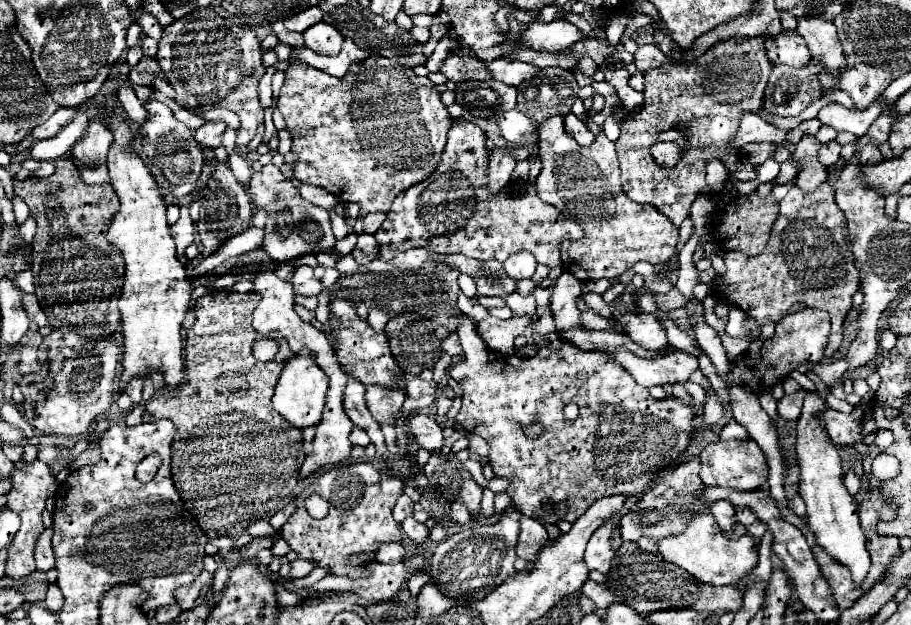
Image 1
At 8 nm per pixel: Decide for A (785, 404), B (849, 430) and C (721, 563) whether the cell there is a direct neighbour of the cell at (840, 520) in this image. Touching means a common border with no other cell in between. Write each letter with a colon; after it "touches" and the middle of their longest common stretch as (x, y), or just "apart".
A: touches (801, 407)
B: touches (826, 429)
C: apart

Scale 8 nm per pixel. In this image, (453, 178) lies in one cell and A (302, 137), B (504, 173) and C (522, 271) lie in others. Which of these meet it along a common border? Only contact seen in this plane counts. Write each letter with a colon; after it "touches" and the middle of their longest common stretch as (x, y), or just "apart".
A: touches (429, 175)
B: touches (486, 182)
C: touches (523, 251)

